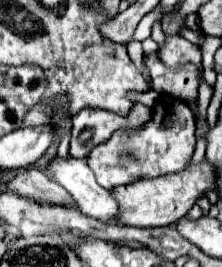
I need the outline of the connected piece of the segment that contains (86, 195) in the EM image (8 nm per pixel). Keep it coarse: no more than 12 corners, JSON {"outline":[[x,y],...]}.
{"outline":[[51,160],[77,208],[119,224],[119,204],[85,160]]}

